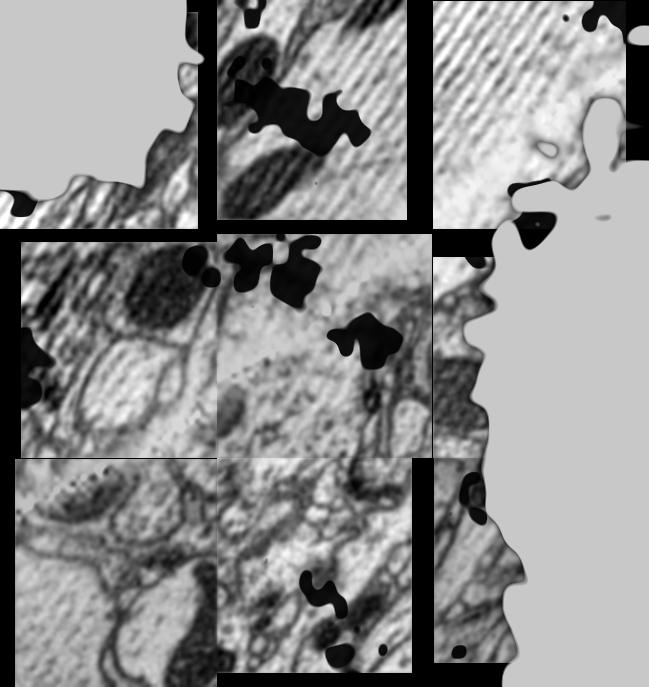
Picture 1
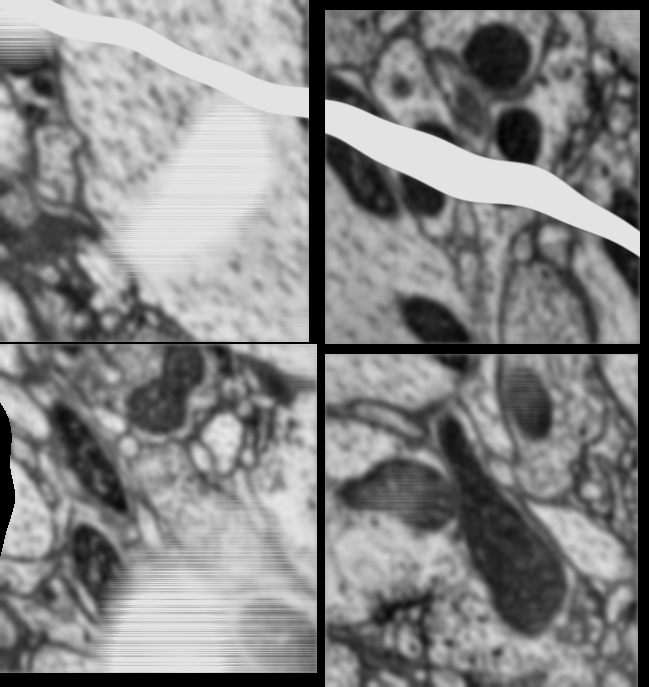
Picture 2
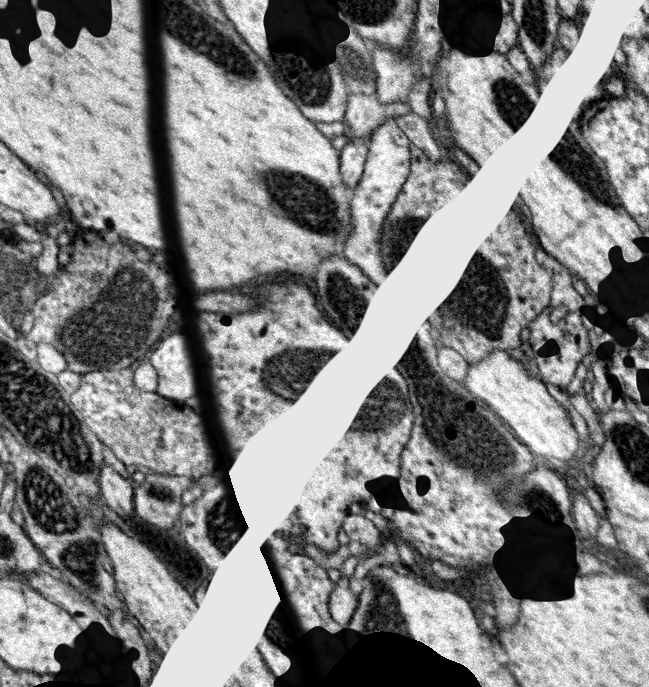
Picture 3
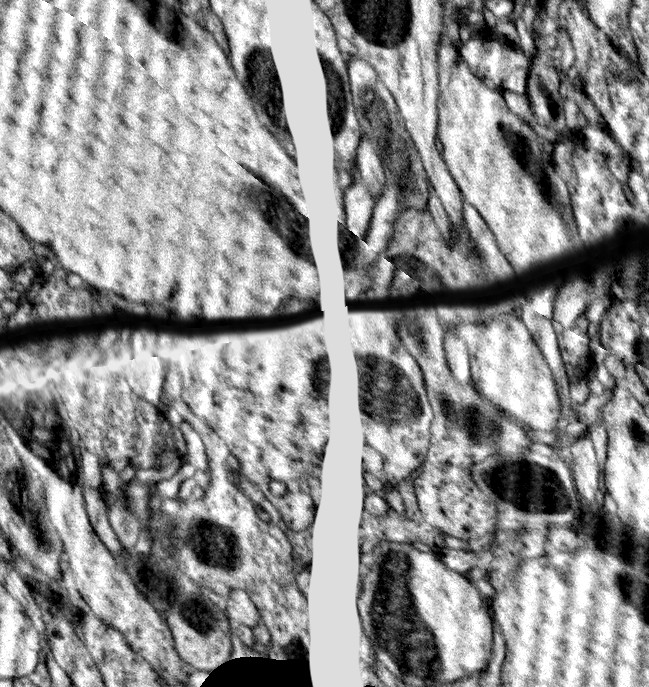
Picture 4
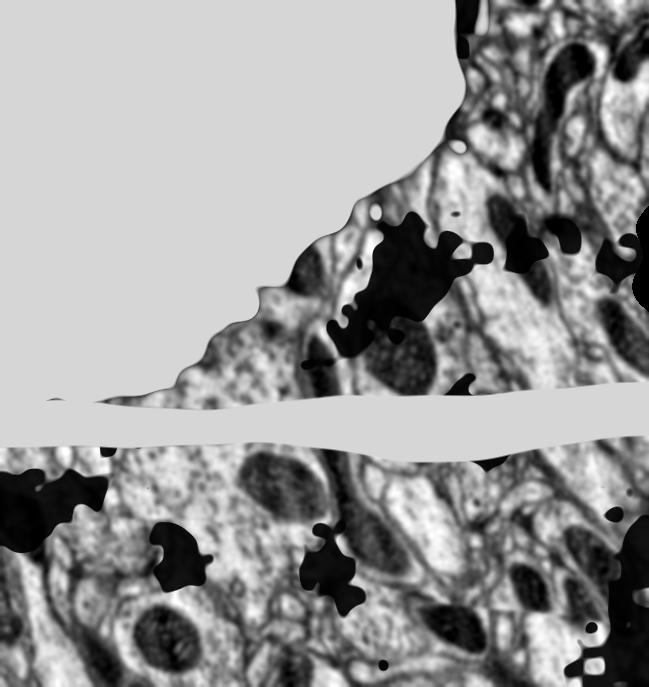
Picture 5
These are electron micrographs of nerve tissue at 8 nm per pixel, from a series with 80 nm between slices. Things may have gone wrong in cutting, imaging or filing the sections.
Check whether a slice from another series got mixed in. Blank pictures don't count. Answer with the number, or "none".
none

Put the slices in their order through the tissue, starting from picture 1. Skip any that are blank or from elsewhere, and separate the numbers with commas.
1, 4, 5, 3, 2

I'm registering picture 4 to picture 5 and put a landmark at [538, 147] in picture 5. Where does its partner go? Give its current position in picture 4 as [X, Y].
[539, 61]

